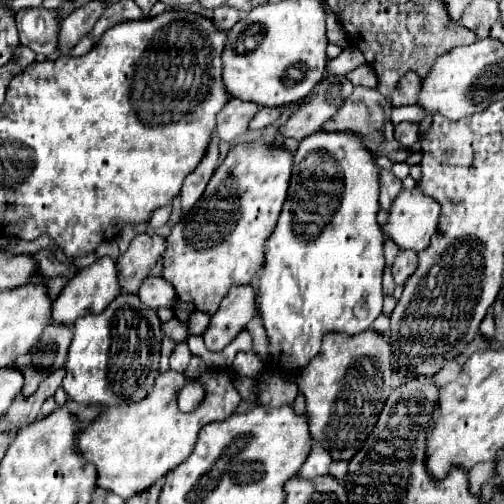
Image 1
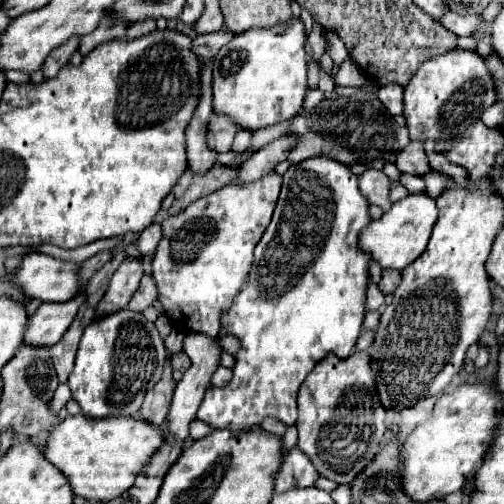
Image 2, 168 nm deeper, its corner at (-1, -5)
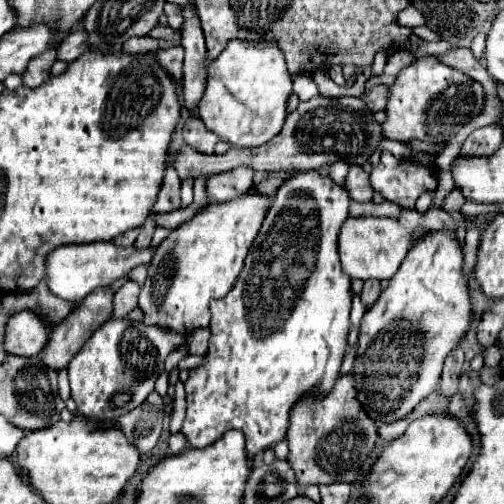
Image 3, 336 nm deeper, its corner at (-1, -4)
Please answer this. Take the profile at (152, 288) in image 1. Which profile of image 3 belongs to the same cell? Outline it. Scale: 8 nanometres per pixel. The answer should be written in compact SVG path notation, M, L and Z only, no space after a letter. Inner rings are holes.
M127 281L117 293L113 301L113 317L127 317L135 307L139 299L141 285L137 281Z

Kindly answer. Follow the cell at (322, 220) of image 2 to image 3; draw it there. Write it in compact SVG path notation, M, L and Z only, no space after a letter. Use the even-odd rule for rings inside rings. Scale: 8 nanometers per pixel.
M295 173L283 185L277 189L273 205L263 221L263 227L259 235L255 237L247 263L235 283L235 287L227 293L227 297L211 301L211 339L209 339L209 353L205 365L191 369L189 379L185 381L185 391L187 391L187 417L181 427L181 431L187 435L191 447L207 447L211 445L217 437L221 437L229 429L239 429L247 437L247 453L249 457L255 457L259 451L273 447L281 439L285 439L287 429L289 429L289 411L295 405L301 395L315 391L315 393L327 393L333 385L335 379L339 377L339 369L343 363L343 355L347 349L347 335L349 335L349 313L351 313L351 277L341 271L339 265L339 253L337 253L337 235L339 229L343 227L345 219L349 217L349 205L351 197L349 191L341 185L337 185L329 175L325 173Z

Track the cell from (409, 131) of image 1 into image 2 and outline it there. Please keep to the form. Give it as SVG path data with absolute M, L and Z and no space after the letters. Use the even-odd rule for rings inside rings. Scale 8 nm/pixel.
M449 50L417 68L417 74L403 88L403 116L411 140L451 140L479 120L479 114L493 106L495 84L481 56L471 50Z

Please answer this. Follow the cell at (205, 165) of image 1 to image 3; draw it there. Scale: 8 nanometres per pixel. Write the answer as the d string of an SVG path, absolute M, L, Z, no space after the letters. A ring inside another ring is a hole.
M185 7L185 23L181 31L183 31L181 45L185 47L181 89L183 89L185 109L193 113L201 101L201 95L205 93L205 81L207 81L207 47L199 25L199 17L195 15L193 7Z

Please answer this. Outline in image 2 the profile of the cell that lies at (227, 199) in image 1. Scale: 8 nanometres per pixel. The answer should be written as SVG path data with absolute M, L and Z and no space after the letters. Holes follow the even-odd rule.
M267 174L259 178L257 182L239 186L239 184L227 184L213 194L193 202L187 210L183 210L177 216L169 216L163 220L163 238L157 246L155 258L153 258L153 280L159 290L159 302L169 316L169 320L181 328L191 332L207 334L209 338L215 338L221 334L221 322L219 316L223 310L227 310L241 290L243 282L247 280L247 274L253 264L253 250L269 226L273 208L277 204L281 190L281 176Z

